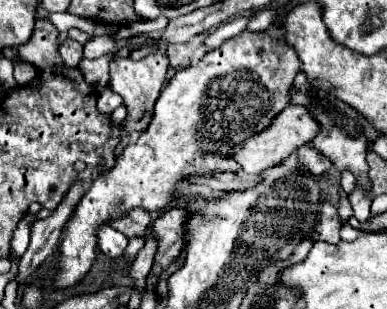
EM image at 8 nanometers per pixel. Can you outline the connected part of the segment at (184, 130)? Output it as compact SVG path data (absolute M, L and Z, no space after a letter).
M241 32L235 38L225 40L217 50L205 54L197 66L181 68L161 92L155 102L153 120L149 128L139 136L139 140L127 146L121 156L115 158L115 166L109 172L103 172L93 180L91 188L77 202L73 216L63 228L63 238L59 242L59 264L53 288L69 288L79 284L97 254L97 228L127 216L133 208L143 208L147 212L165 210L169 202L179 198L175 188L177 182L187 180L197 174L237 174L241 166L229 156L241 148L249 136L263 132L273 124L273 116L289 104L289 92L293 90L293 80L299 72L299 58L291 46L285 46L283 40L271 40L261 32Z

